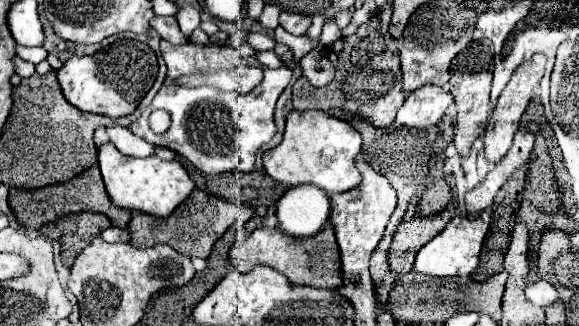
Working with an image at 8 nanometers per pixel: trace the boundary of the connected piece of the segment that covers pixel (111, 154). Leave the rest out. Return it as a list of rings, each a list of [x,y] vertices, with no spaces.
[[[103,144],[99,148],[99,168],[105,190],[115,206],[131,212],[139,210],[159,218],[167,218],[167,214],[171,214],[171,210],[175,210],[175,206],[179,206],[179,202],[183,202],[187,194],[191,194],[191,190],[195,188],[195,182],[189,178],[187,170],[177,160],[165,162],[155,154],[143,160],[135,160],[123,156],[113,144]]]

